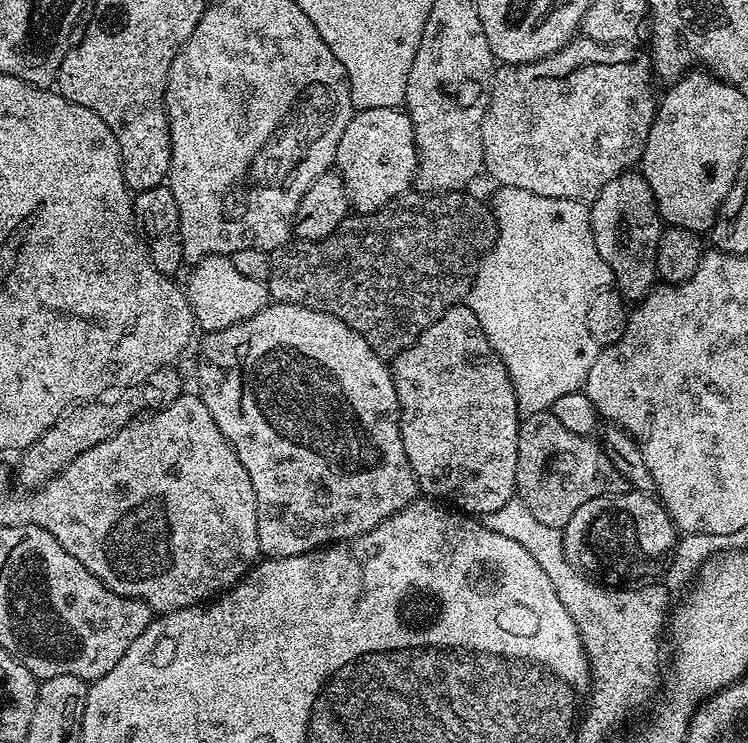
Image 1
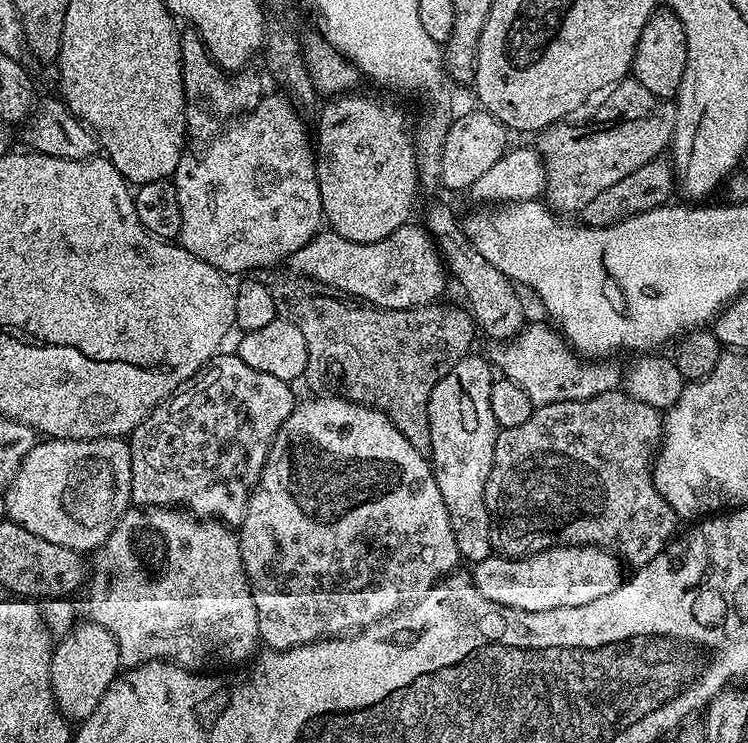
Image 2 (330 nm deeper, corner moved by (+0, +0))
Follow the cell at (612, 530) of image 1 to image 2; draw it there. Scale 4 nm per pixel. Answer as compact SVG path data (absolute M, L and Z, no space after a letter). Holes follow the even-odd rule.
M559 544L556 548L542 550L533 556L487 556L471 569L470 575L477 590L490 602L507 608L517 608L523 612L537 612L558 610L566 606L586 606L586 602L606 598L606 594L614 594L614 590L618 590L618 586L624 583L626 572L623 570L625 571L620 557L606 548L598 548L594 544Z

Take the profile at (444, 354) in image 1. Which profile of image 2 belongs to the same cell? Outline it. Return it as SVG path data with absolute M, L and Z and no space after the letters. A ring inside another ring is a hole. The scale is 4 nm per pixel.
M469 354L459 360L434 386L428 403L430 418L430 463L436 473L442 502L450 514L450 526L458 542L458 550L469 565L475 566L494 549L490 530L490 514L486 510L486 482L494 462L494 446L498 425L490 406L490 390L494 368L482 355Z

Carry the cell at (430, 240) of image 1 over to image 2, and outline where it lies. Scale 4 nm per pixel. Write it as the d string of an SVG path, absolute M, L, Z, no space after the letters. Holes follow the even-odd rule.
M291 270L283 271L273 271L273 276L267 277L266 283L270 294L274 294L277 317L298 326L298 330L302 330L302 338L306 338L307 371L313 372L320 380L329 380L339 395L385 412L414 450L431 453L430 394L436 383L450 374L459 360L469 355L471 348L468 347L472 344L473 332L476 332L473 317L460 308L443 308L440 302L419 308L377 308L375 304L363 303L355 296L345 296L329 284L297 276Z

